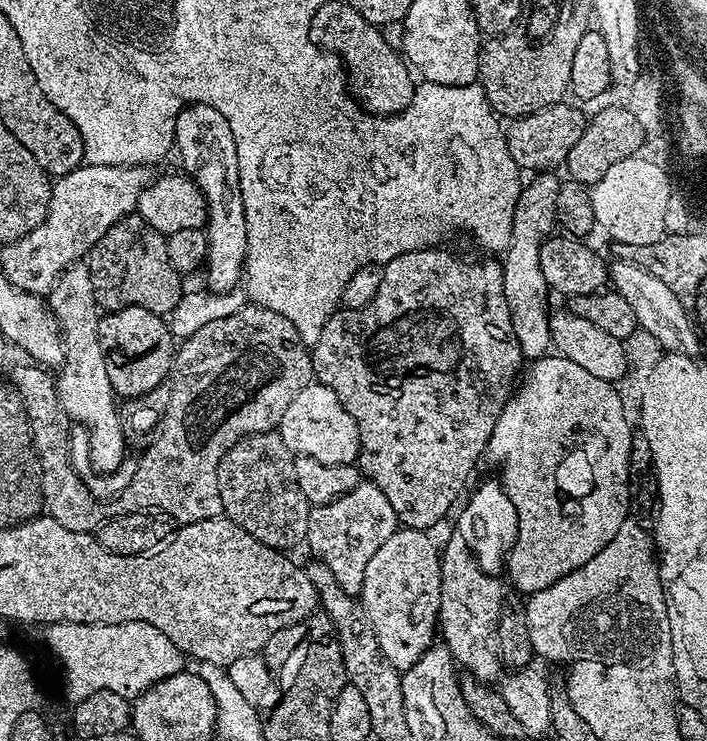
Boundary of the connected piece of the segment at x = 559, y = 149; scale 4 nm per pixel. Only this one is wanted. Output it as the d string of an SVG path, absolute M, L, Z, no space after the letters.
M561 102L559 104L551 104L546 106L542 110L538 110L534 114L526 114L525 116L515 117L511 121L512 124L507 125L504 132L504 141L508 143L508 149L510 150L510 158L516 163L516 167L523 170L528 174L535 174L541 170L552 170L557 166L555 164L563 165L568 159L570 150L574 150L574 142L578 142L578 138L582 138L582 130L586 130L589 117L584 116L584 112L575 103L568 104L569 102Z

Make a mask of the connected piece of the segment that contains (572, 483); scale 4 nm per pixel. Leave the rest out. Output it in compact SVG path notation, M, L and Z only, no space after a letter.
M549 354L540 357L531 365L528 377L521 379L518 390L513 391L509 396L494 430L490 434L490 442L486 449L487 459L492 459L500 467L498 473L499 481L504 485L504 490L514 504L517 511L517 536L512 544L511 551L507 554L506 573L512 579L512 584L517 593L531 594L546 590L554 582L558 582L566 574L586 566L594 554L598 554L604 547L611 542L622 522L630 516L630 469L633 467L632 461L632 428L628 425L628 416L624 413L624 400L615 392L613 385L602 378L594 378L590 370L582 370L578 362L570 362L570 358L559 354Z

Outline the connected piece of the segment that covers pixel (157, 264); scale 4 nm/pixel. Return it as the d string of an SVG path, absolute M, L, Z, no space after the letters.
M139 214L123 216L98 242L86 257L90 286L94 286L97 309L117 312L126 306L142 306L154 314L167 317L178 304L182 287L181 273L170 266L166 255L165 233L154 230Z

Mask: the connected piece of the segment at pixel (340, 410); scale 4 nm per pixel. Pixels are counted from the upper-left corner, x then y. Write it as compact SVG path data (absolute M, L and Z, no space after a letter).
M319 382L307 384L294 394L290 406L286 406L286 414L282 414L278 433L293 457L305 456L327 464L356 464L360 454L354 418L350 418L346 406L338 402L338 394Z

